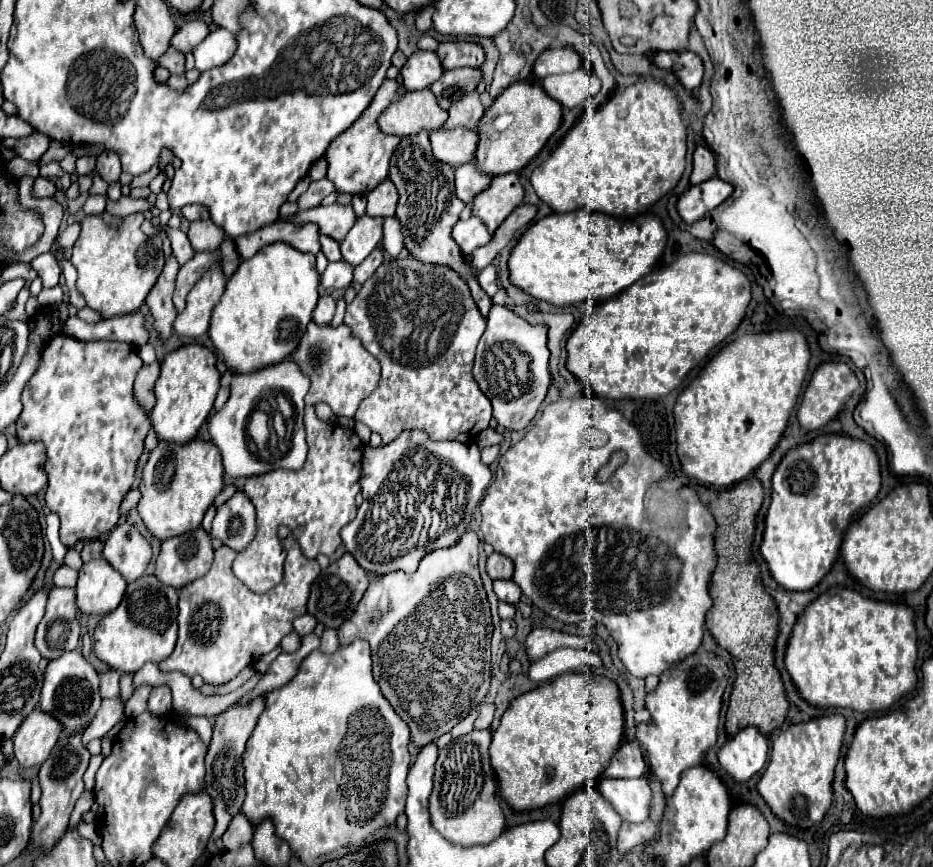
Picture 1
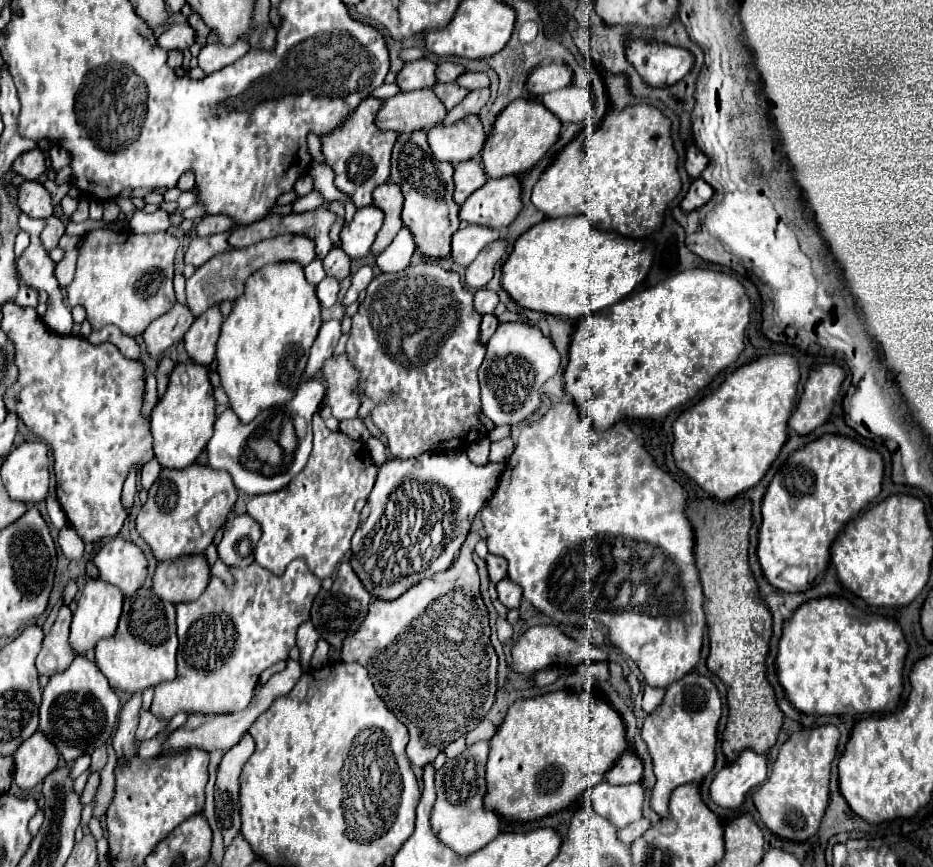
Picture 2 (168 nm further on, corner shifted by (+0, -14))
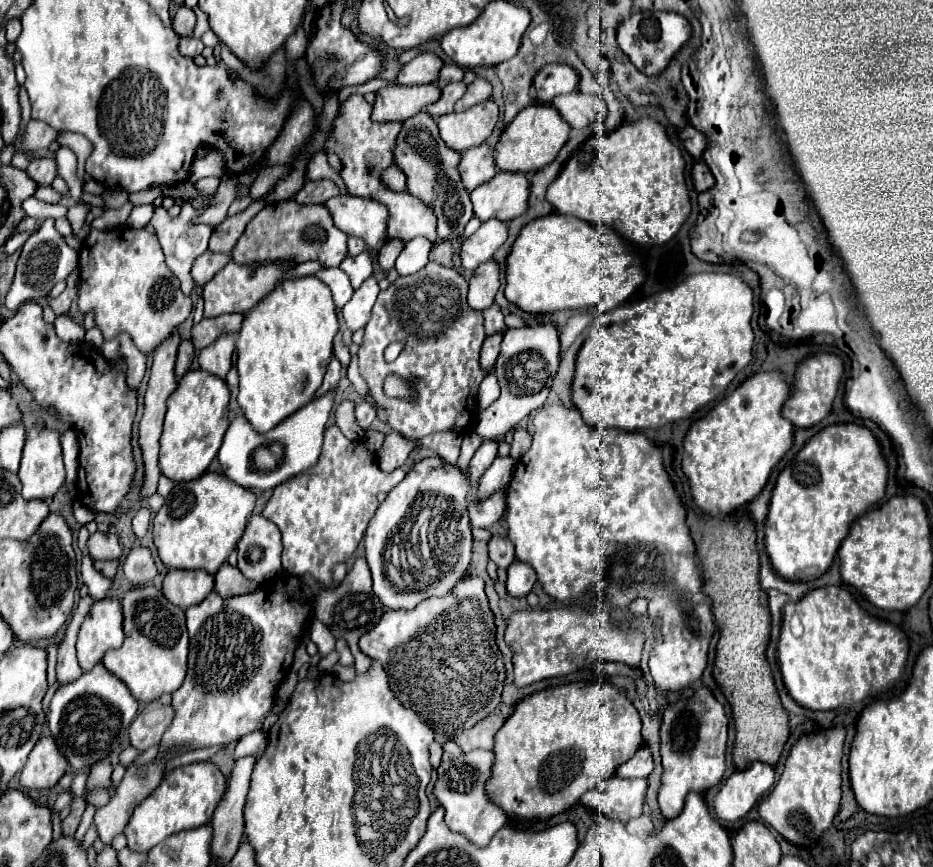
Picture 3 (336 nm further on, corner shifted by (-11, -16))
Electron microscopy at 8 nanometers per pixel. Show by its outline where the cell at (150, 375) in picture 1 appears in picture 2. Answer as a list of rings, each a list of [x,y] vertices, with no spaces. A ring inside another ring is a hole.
[[[163,358],[163,360],[159,362],[159,366],[157,366],[157,370],[155,370],[155,378],[157,378],[157,398],[161,398],[161,396],[165,394],[167,382],[169,382],[169,374],[171,374],[173,366],[175,366],[175,364],[171,362],[171,358]]]

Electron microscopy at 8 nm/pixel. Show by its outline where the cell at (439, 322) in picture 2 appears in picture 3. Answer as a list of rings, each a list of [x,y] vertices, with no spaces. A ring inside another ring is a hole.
[[[428,262],[420,272],[392,282],[386,290],[380,292],[374,304],[372,318],[366,326],[364,344],[360,346],[360,352],[358,352],[358,366],[360,366],[362,378],[370,388],[372,398],[388,410],[390,428],[400,432],[406,438],[424,438],[432,432],[444,432],[444,430],[452,430],[452,432],[456,430],[458,434],[468,434],[476,424],[476,416],[478,416],[476,390],[480,382],[486,378],[484,370],[478,364],[478,358],[480,358],[480,348],[486,338],[486,332],[484,332],[482,312],[476,312],[468,306],[466,294],[468,294],[468,282],[456,270],[440,266],[436,262]],[[396,338],[404,340],[404,348],[394,362],[386,362],[384,348],[390,342],[396,342]],[[392,372],[400,374],[402,378],[418,380],[416,402],[390,398],[382,392],[384,378]]]

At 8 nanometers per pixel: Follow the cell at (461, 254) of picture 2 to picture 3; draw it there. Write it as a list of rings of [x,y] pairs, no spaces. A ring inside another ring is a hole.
[[[496,218],[482,222],[482,226],[468,240],[464,240],[460,248],[462,266],[466,270],[474,270],[482,262],[490,260],[492,254],[506,242],[506,238],[508,238],[506,222],[496,220]]]

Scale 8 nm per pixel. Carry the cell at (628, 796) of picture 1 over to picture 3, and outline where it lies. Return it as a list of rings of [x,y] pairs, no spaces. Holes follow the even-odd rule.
[[[608,778],[602,786],[582,794],[583,805],[610,820],[628,822],[642,814],[642,804],[646,796],[646,780],[642,778]]]

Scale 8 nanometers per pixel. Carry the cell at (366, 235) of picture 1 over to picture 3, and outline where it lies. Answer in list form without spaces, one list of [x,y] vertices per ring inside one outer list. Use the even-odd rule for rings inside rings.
[[[338,194],[326,202],[326,208],[336,228],[348,236],[358,236],[376,250],[384,244],[388,220],[388,208],[384,204],[352,194]]]

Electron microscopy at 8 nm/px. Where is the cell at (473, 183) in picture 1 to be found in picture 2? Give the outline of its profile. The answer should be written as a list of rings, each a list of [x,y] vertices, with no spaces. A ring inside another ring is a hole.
[[[473,158],[469,162],[457,164],[453,180],[455,180],[455,202],[461,206],[475,190],[485,186],[485,182],[487,182],[481,160]]]

